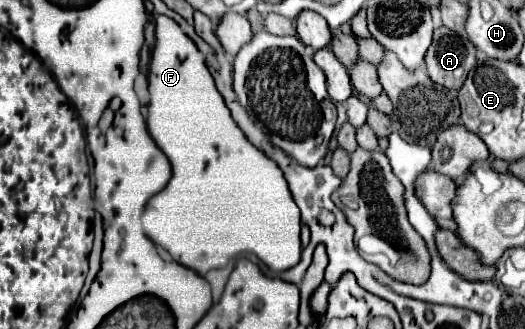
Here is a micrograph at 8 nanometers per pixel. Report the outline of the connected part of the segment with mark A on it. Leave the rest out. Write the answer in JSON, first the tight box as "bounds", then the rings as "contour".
{"bounds":[424,27,476,89],"contour":[[[438,27],[424,61],[432,81],[448,89],[460,89],[470,69],[476,65],[476,47],[472,47],[468,37],[448,27]]]}

